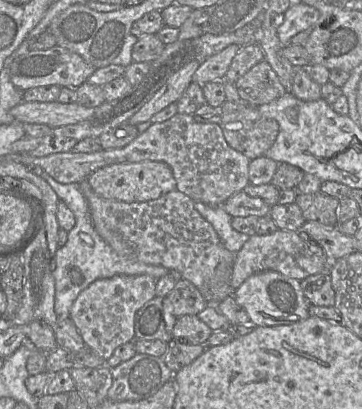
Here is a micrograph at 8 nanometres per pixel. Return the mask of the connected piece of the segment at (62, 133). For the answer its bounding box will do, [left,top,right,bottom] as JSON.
[29,25,257,157]

